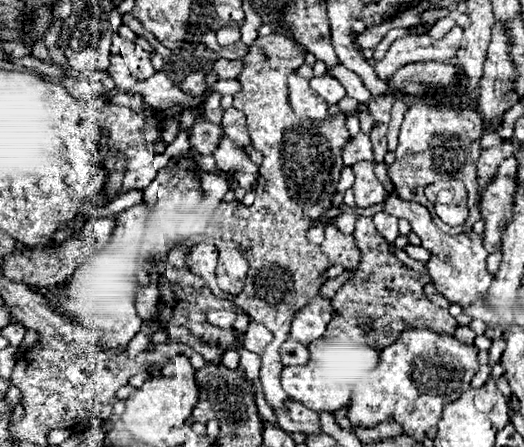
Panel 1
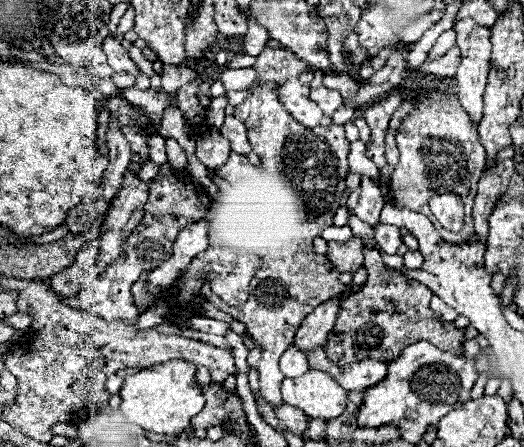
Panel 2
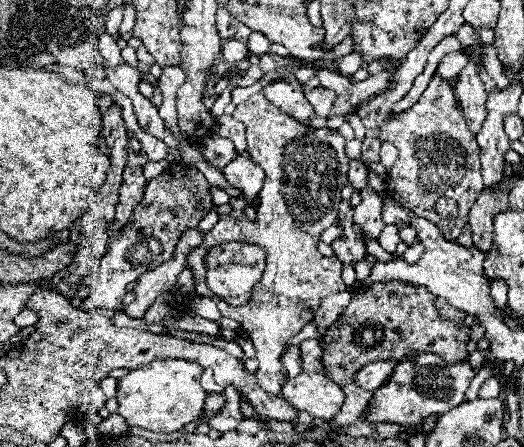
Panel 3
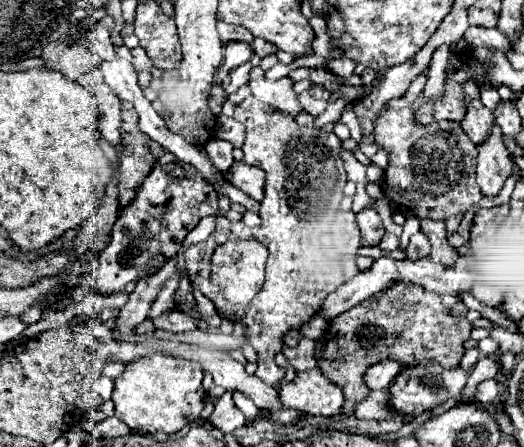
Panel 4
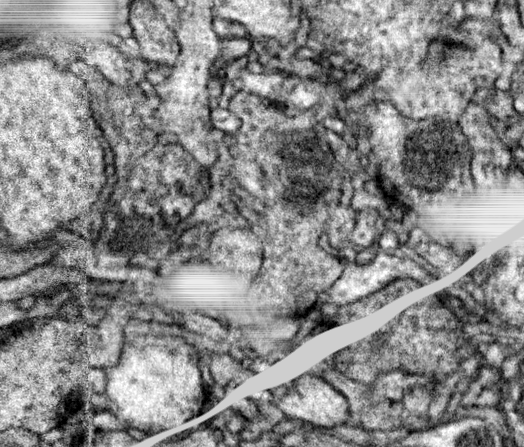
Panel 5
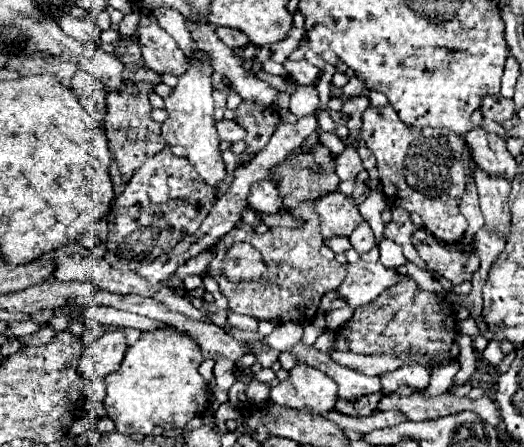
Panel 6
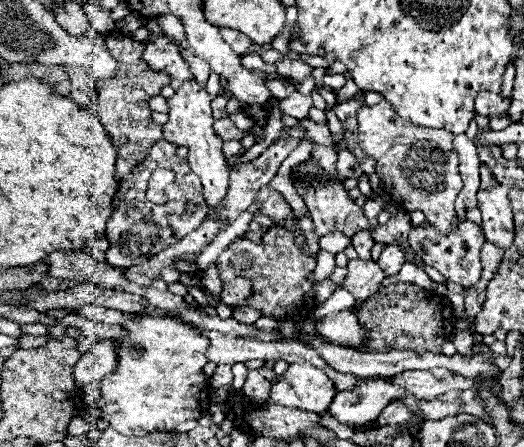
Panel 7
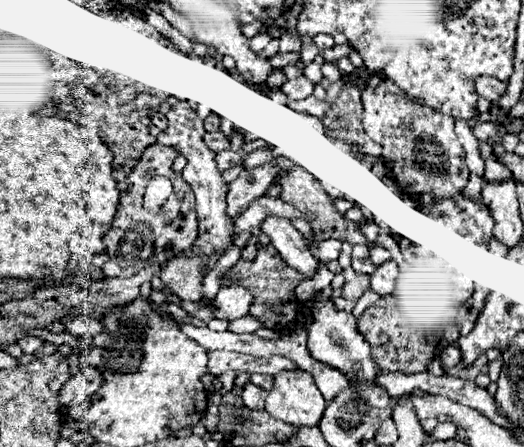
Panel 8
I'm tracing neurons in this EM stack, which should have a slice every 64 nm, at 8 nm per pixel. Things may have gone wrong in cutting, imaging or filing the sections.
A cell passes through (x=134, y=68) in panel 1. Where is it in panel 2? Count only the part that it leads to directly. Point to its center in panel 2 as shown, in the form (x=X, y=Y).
(x=118, y=58)

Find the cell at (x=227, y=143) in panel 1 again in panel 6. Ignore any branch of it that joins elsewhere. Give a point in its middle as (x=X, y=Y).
(x=263, y=197)

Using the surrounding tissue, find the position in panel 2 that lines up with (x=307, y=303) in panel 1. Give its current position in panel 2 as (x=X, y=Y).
(x=308, y=313)

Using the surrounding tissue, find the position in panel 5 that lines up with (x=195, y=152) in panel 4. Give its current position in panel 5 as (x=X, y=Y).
(x=188, y=139)

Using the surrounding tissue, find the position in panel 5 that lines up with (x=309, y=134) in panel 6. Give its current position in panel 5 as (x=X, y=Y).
(x=306, y=129)

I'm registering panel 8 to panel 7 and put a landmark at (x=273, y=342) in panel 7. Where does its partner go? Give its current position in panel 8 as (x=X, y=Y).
(x=267, y=355)

